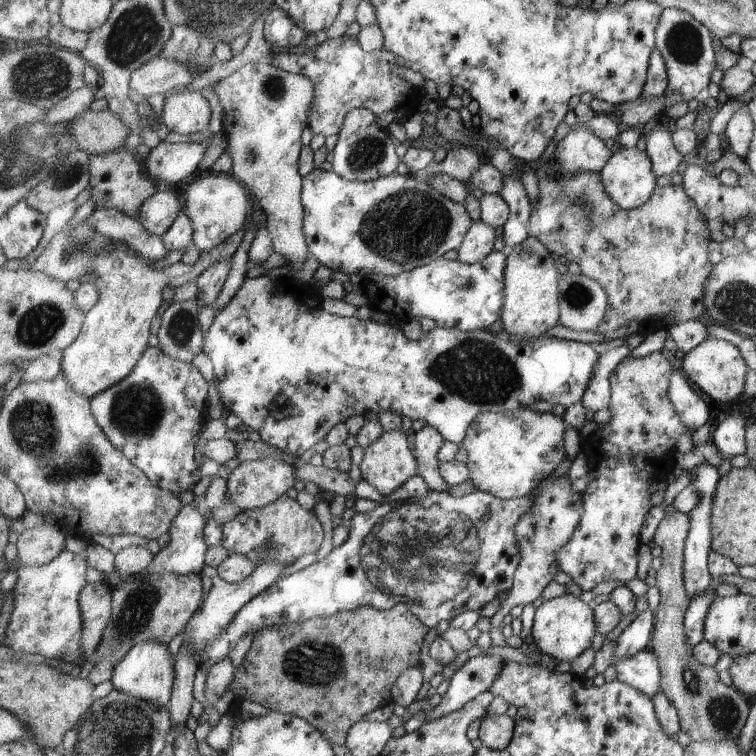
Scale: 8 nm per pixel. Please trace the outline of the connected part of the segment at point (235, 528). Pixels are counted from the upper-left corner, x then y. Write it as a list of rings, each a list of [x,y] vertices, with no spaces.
[[[287,495],[266,507],[253,511],[241,511],[239,516],[222,526],[223,536],[220,544],[230,554],[243,555],[256,565],[271,561],[295,564],[301,556],[319,552],[326,538],[325,528],[315,511],[305,510],[303,506]]]

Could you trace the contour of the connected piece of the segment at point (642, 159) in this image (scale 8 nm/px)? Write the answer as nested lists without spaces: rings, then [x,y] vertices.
[[[615,149],[614,155],[607,161],[605,168],[599,173],[609,196],[625,210],[633,210],[651,200],[653,191],[657,188],[657,175],[654,173],[652,160],[646,151],[630,149]]]

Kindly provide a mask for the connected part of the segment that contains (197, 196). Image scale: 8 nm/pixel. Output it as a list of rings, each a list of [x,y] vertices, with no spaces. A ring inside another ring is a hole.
[[[213,173],[180,187],[184,209],[194,224],[194,244],[202,253],[209,252],[230,239],[246,226],[249,214],[255,209],[253,196],[248,188],[233,174]]]

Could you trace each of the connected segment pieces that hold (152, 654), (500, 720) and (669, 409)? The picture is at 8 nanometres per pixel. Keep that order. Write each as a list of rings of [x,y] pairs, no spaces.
[[[147,641],[131,649],[131,652],[115,667],[110,682],[117,691],[136,696],[153,706],[166,708],[174,691],[176,679],[176,674],[173,674],[174,666],[167,645],[159,641]]]
[[[507,714],[494,717],[485,716],[480,728],[479,740],[485,747],[496,751],[505,750],[513,740],[515,727],[515,718]]]
[[[655,351],[649,356],[643,358],[635,358],[633,356],[626,358],[621,362],[617,369],[614,370],[614,373],[611,375],[610,383],[612,384],[612,401],[610,402],[610,412],[611,419],[607,424],[605,424],[601,432],[599,432],[600,437],[602,438],[597,446],[597,452],[590,456],[591,462],[591,471],[587,472],[587,478],[589,480],[588,487],[583,492],[584,496],[584,515],[582,516],[582,522],[579,523],[578,530],[575,531],[575,534],[572,536],[572,539],[565,547],[562,547],[558,550],[558,561],[560,564],[561,570],[566,574],[571,576],[572,580],[577,584],[581,590],[593,590],[597,584],[605,582],[608,580],[615,580],[615,582],[622,582],[622,584],[627,584],[629,580],[637,578],[637,552],[639,552],[639,546],[641,545],[639,541],[639,532],[645,524],[645,518],[650,514],[650,510],[654,507],[651,504],[651,493],[649,486],[651,486],[651,479],[661,477],[662,475],[668,477],[674,468],[677,467],[676,457],[678,456],[677,451],[675,450],[675,444],[679,440],[679,436],[683,436],[685,432],[691,431],[686,424],[683,424],[680,414],[677,412],[675,405],[670,402],[669,396],[667,396],[667,388],[669,388],[669,379],[671,378],[672,372],[674,371],[671,362],[665,358],[665,354],[661,351]]]

